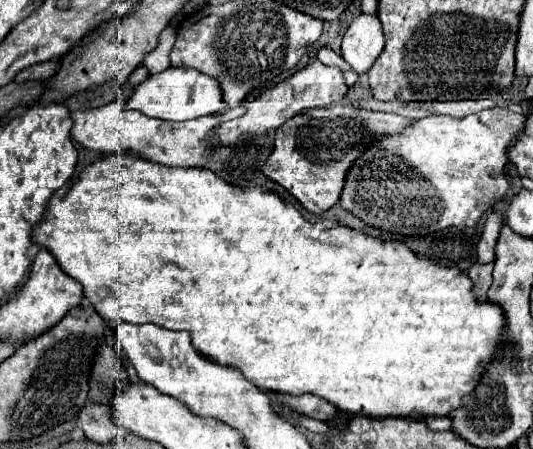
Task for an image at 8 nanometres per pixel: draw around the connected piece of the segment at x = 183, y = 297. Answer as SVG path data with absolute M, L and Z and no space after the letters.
M107 154L103 156L101 160L97 160L95 164L89 164L73 182L71 182L71 188L67 190L67 196L65 196L65 186L55 190L47 208L45 208L45 214L41 218L41 222L37 222L37 226L33 228L33 242L39 244L41 248L49 250L55 260L59 262L59 266L65 270L65 274L69 274L71 278L75 278L81 286L83 286L83 296L91 302L91 306L105 318L105 320L115 320L115 322L131 322L131 324L157 324L157 326L163 326L163 328L169 328L169 330L187 330L191 334L191 342L195 338L195 350L201 352L203 356L209 356L211 360L223 364L223 366L235 366L243 372L243 376L247 380L251 380L255 386L263 388L263 390L273 390L273 392L281 392L281 394L293 394L293 396L301 396L301 394L315 394L319 398L325 398L327 402L331 402L333 406L337 406L339 410L343 412L351 412L351 414L363 414L363 416L371 416L371 418L385 418L385 416L411 416L411 414L423 414L423 416L447 416L451 410L459 408L461 406L461 398L465 394L469 394L475 384L479 382L485 366L491 362L491 358L495 358L495 352L499 350L499 338L503 334L503 328L505 328L505 314L499 306L491 304L491 302L477 302L475 296L473 296L473 282L469 280L467 274L463 274L459 268L449 268L449 266L439 266L435 264L433 260L429 258L423 258L423 256L417 256L415 252L411 252L403 242L397 242L397 240L387 240L387 242L381 242L379 238L375 236L369 236L365 234L363 230L353 230L353 228L347 228L347 226L341 226L341 224L331 224L327 226L327 220L319 220L319 222L307 222L291 204L285 204L277 194L273 192L263 192L261 188L237 188L237 186L231 186L229 182L225 182L223 178L215 176L211 170L207 168L169 168L163 164L155 164L155 162L149 162L145 158L139 158L135 154Z

